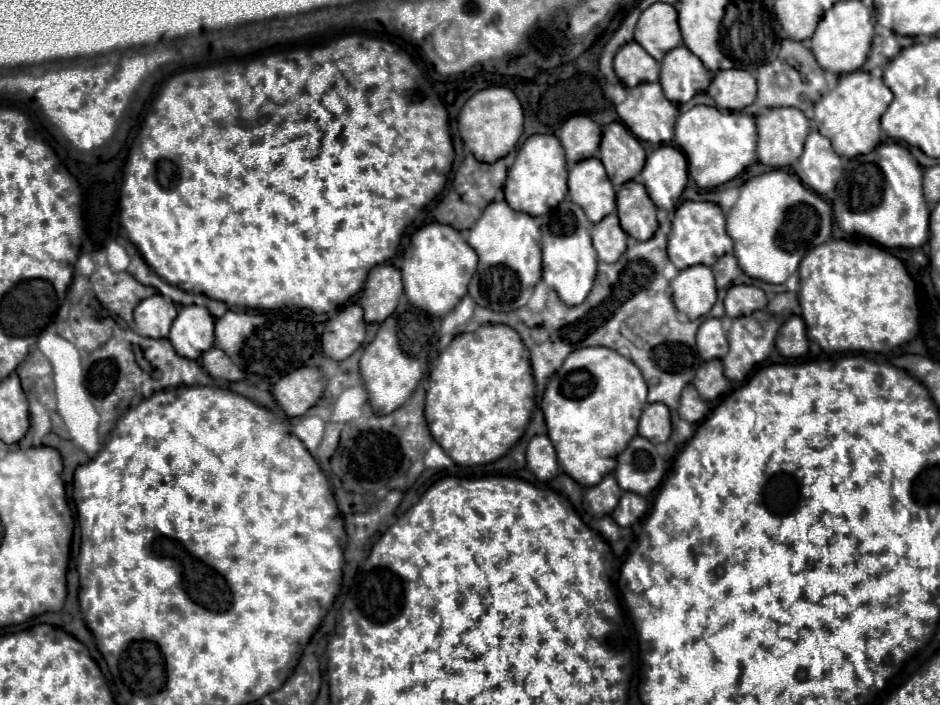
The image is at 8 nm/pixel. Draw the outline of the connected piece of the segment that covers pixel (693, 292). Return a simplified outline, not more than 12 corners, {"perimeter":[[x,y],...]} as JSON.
{"perimeter":[[708,266],[682,270],[672,282],[674,306],[690,320],[716,302]]}

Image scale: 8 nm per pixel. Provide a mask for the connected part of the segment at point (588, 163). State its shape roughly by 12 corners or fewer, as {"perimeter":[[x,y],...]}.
{"perimeter":[[598,158],[568,174],[568,196],[590,222],[616,210],[616,192]]}

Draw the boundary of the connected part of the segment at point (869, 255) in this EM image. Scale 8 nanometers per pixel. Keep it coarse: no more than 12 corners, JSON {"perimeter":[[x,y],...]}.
{"perimeter":[[866,240],[800,262],[808,340],[890,352],[918,332],[914,280]]}

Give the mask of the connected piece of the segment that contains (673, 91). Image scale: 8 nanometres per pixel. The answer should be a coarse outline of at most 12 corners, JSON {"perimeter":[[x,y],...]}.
{"perimeter":[[678,46],[662,60],[660,84],[674,104],[706,92],[712,72]]}

